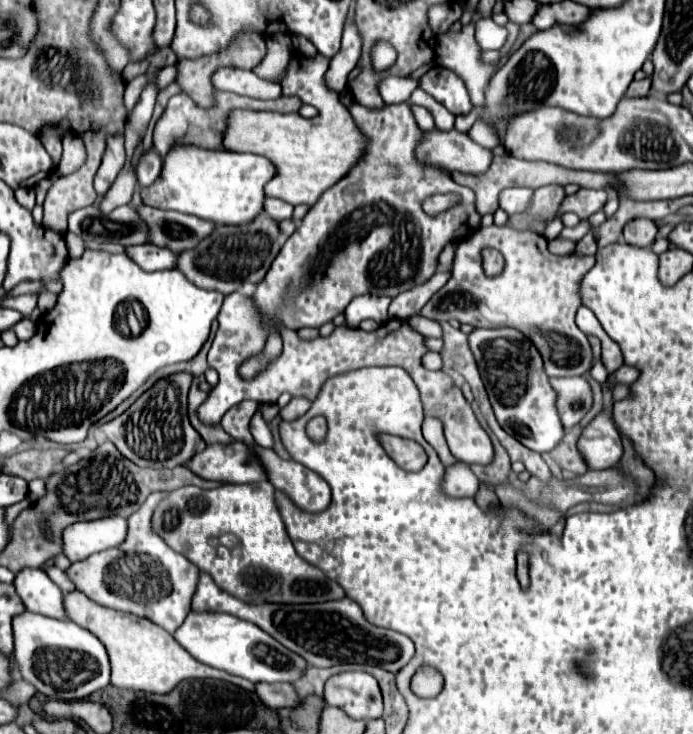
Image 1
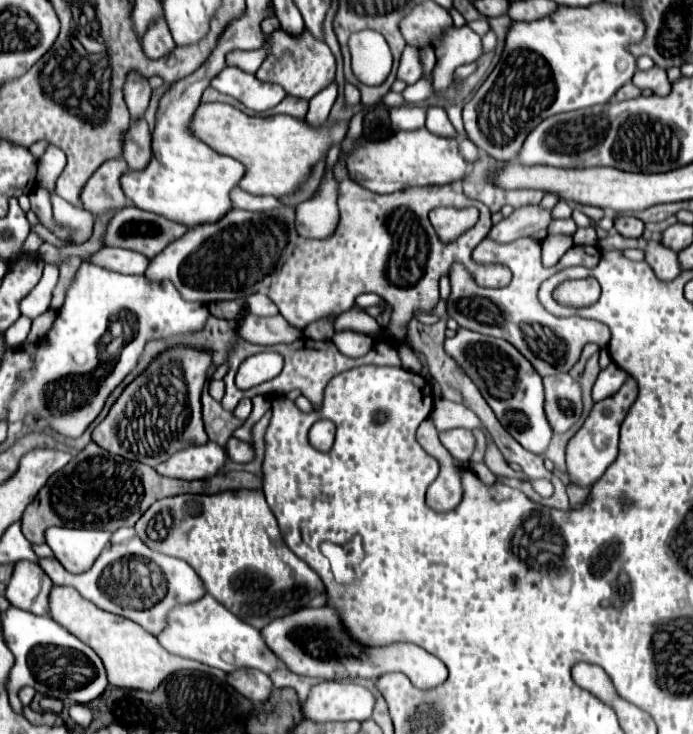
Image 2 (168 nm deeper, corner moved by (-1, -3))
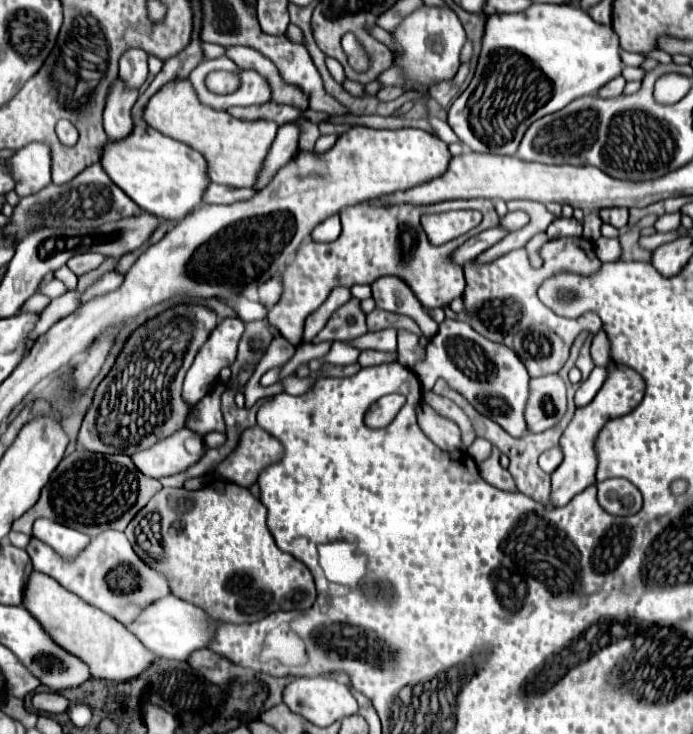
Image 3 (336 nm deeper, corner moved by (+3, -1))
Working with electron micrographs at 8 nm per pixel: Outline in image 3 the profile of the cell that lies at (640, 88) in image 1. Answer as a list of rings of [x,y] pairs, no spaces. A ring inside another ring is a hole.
[[[620,75],[620,77],[612,79],[604,89],[600,89],[600,97],[618,97],[618,95],[622,95],[624,85],[626,85],[626,79]]]

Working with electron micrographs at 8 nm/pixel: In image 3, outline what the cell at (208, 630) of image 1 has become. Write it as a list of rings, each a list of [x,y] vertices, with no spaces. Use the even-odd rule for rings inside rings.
[[[168,595],[156,603],[152,603],[144,613],[134,621],[128,629],[136,633],[136,637],[152,649],[156,655],[164,659],[178,659],[178,661],[188,661],[194,651],[208,649],[208,645],[214,641],[216,629],[220,621],[210,617],[204,609],[200,609],[194,603],[188,603],[184,599],[178,599],[174,595]]]

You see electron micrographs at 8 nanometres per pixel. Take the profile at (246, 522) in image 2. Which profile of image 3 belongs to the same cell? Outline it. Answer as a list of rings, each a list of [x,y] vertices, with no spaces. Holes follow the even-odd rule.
[[[216,481],[198,491],[188,491],[184,487],[164,487],[150,499],[150,503],[144,509],[138,511],[138,515],[130,521],[124,533],[136,549],[136,553],[140,553],[142,561],[152,565],[152,569],[160,569],[170,579],[176,597],[202,605],[202,609],[208,609],[208,613],[212,613],[212,617],[216,617],[218,621],[236,625],[254,623],[276,611],[310,609],[316,601],[312,573],[302,561],[276,547],[274,537],[266,525],[266,507],[258,499],[254,499],[246,487],[240,487],[236,483]],[[158,515],[162,525],[162,549],[158,549]]]

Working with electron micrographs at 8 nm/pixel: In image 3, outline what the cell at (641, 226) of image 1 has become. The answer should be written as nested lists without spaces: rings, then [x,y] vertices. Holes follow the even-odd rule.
[[[602,209],[600,217],[604,223],[614,225],[616,229],[622,229],[628,225],[628,209]]]

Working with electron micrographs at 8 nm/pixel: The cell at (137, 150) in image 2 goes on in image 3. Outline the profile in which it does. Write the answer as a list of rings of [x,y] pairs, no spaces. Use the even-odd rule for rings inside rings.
[[[116,81],[112,93],[108,95],[108,105],[104,109],[104,131],[110,141],[126,139],[134,129],[130,111],[138,99],[138,93],[124,93],[120,85],[122,81]]]

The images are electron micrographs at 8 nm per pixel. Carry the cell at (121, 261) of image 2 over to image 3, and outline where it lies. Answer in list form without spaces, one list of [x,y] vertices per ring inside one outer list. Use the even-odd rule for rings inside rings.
[[[82,253],[82,255],[72,257],[72,259],[68,261],[68,267],[80,277],[80,275],[84,275],[84,273],[88,273],[88,271],[98,269],[106,259],[108,259],[108,257],[104,257],[104,255],[100,255],[100,253]]]

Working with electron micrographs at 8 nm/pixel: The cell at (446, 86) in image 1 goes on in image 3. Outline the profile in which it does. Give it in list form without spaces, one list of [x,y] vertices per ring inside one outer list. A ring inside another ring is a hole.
[[[382,87],[380,91],[378,91],[378,99],[380,101],[394,101],[396,97],[400,97],[400,95],[404,95],[406,91],[402,89],[402,87]]]

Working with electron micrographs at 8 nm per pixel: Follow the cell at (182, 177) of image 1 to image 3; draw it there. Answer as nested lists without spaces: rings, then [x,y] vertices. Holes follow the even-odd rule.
[[[200,29],[192,33],[192,41],[184,53],[172,57],[172,61],[164,63],[162,71],[154,77],[150,87],[138,97],[136,109],[132,109],[132,117],[136,117],[136,129],[132,131],[132,137],[128,141],[110,141],[104,147],[104,157],[100,159],[104,171],[110,175],[110,179],[142,209],[148,211],[162,221],[180,221],[188,213],[192,213],[198,205],[202,205],[204,193],[208,185],[212,183],[208,177],[208,161],[202,153],[192,149],[190,145],[176,141],[172,137],[166,137],[164,133],[150,127],[144,119],[144,107],[152,93],[158,93],[166,83],[174,79],[188,79],[192,69],[204,59],[202,41],[200,41]]]

